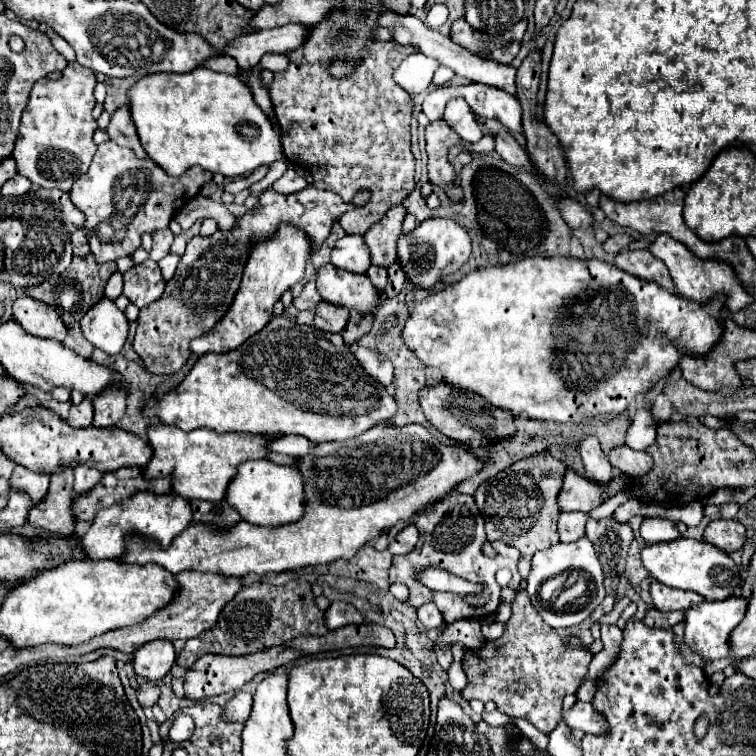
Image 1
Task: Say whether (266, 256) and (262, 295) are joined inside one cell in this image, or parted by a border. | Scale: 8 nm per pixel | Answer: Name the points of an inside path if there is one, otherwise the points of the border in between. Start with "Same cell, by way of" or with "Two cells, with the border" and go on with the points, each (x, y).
Same cell, by way of (270, 283)

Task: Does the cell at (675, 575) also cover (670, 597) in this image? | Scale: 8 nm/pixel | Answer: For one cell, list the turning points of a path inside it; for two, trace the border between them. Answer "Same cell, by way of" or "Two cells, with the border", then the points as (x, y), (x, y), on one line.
Two cells, with the border (655, 579), (670, 588), (697, 592), (705, 599)

